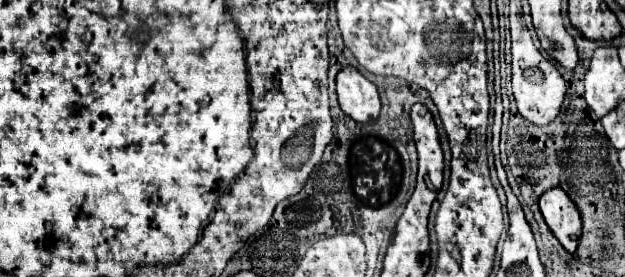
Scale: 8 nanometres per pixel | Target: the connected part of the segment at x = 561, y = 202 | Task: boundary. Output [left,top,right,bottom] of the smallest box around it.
[539,188,581,254]

